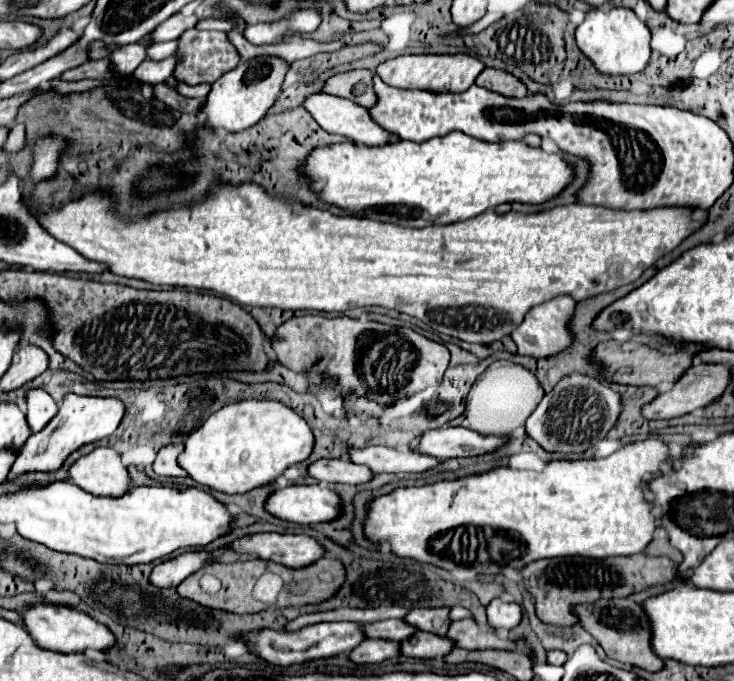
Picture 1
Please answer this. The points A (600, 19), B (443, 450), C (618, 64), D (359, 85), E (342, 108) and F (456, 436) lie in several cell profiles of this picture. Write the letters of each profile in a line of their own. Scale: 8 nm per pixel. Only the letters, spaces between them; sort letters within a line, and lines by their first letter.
A C
B F
D
E

